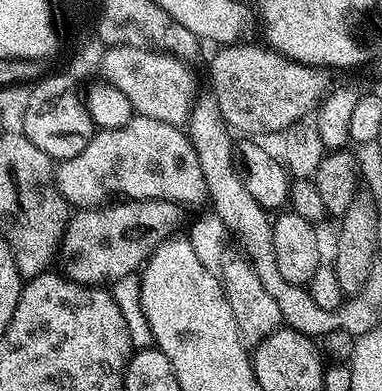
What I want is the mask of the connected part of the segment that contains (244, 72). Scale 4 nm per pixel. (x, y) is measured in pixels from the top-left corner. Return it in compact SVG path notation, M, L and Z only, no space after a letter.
M268 45L222 46L209 62L209 82L213 85L212 97L221 106L221 117L234 131L242 130L245 136L277 134L286 131L306 117L329 93L331 81L324 69L294 62L278 54Z

